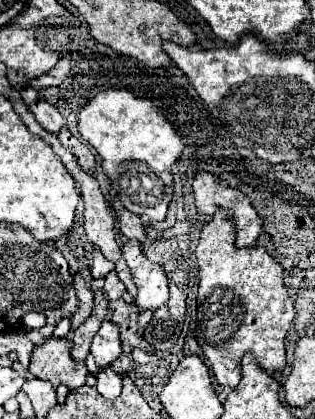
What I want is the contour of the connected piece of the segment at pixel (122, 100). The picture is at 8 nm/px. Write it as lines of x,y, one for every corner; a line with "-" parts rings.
102,90
96,94
78,114
78,132
84,140
90,142
90,146
96,148
98,156
102,158
102,166
110,182
116,182
118,198
126,206
126,210
142,216
150,216
152,220
164,220
166,208
172,200
172,164
180,158
180,152
184,144
180,142
180,136
174,132
174,128
168,124
168,120
160,114
160,110
146,98
136,98
128,90

